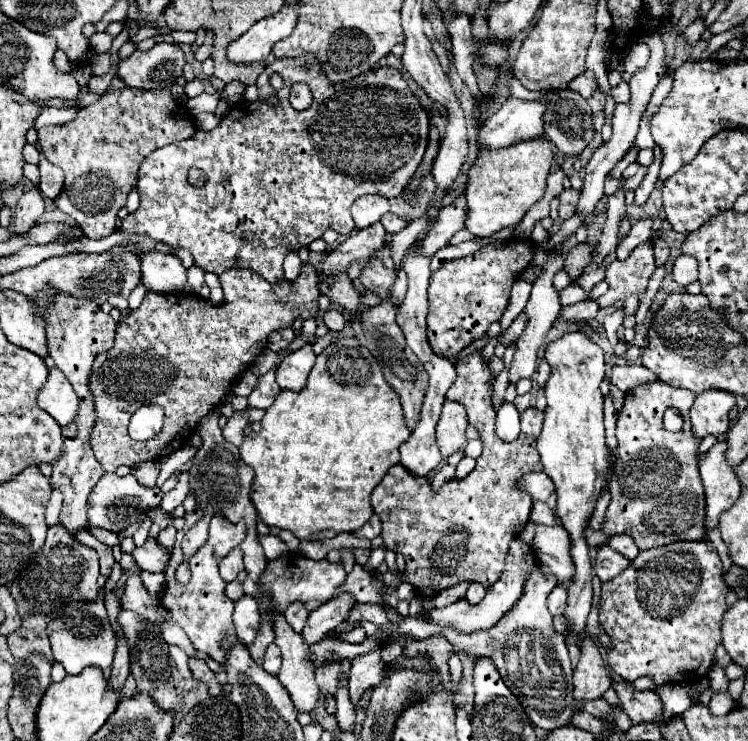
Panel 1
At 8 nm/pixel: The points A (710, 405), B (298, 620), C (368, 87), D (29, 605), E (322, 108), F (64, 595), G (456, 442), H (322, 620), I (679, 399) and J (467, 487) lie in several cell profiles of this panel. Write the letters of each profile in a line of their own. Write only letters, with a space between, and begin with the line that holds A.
A
B
C E
D F
G
H
I
J

